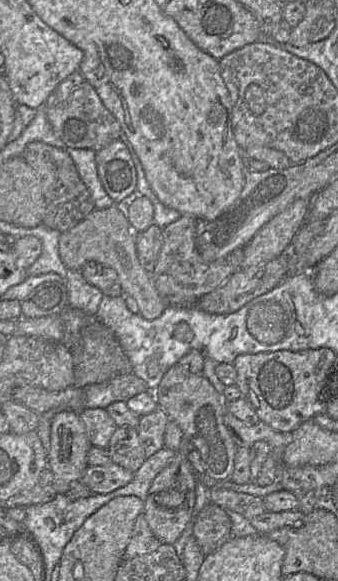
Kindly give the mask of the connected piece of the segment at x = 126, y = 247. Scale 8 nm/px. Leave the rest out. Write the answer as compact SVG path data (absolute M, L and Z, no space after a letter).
M125 202L115 203L108 209L95 209L73 228L59 237L59 256L67 269L81 271L89 261L114 269L119 277L123 294L131 295L137 302L139 314L146 320L158 318L167 306L157 292L152 275L139 262L135 233L127 219Z

